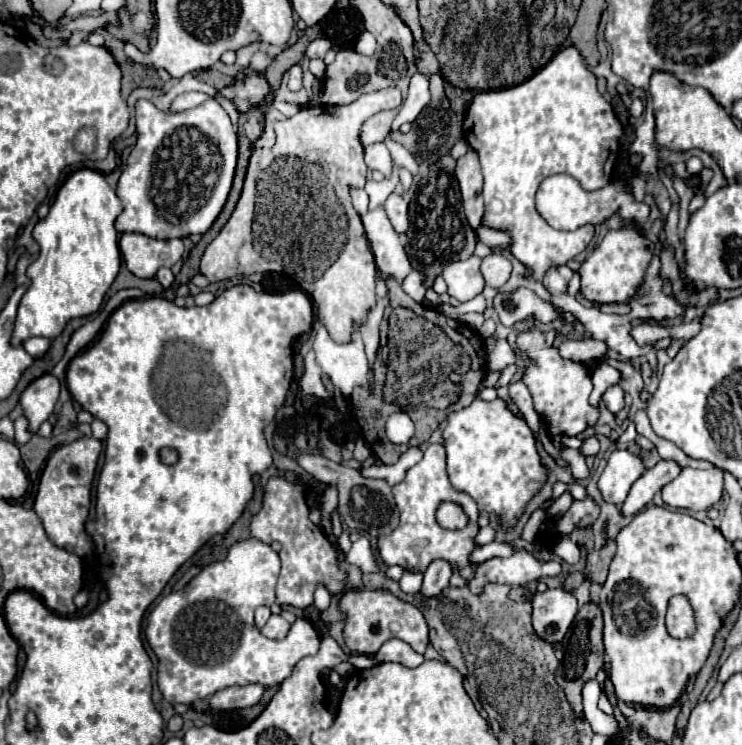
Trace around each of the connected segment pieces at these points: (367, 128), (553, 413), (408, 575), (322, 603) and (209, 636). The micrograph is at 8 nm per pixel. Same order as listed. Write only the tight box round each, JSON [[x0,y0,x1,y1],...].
[[361,114,395,146],[517,328,599,436],[399,572,423,594],[315,586,329,610],[145,538,321,706]]

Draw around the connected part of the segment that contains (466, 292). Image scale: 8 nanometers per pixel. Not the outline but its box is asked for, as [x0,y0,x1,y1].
[443,256,483,302]

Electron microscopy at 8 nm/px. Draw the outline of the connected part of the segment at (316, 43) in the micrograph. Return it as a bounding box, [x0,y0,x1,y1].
[305,38,331,58]

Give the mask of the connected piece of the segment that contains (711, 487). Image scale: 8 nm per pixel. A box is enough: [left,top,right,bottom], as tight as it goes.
[661,468,723,510]

